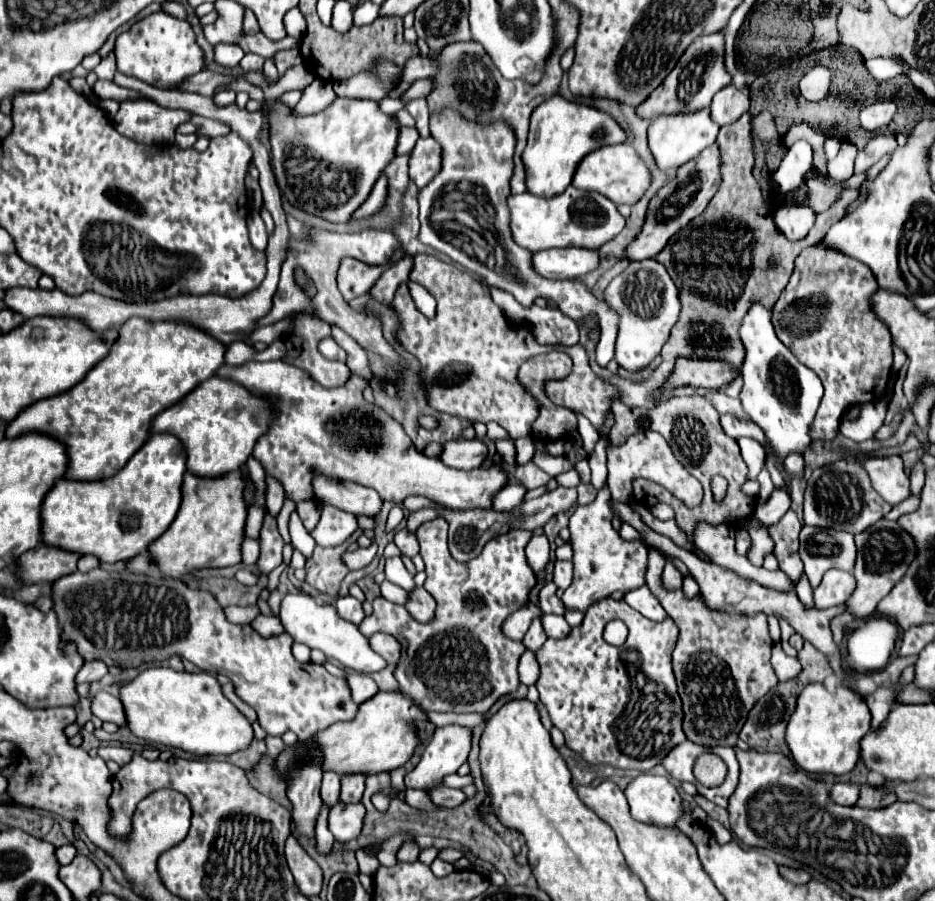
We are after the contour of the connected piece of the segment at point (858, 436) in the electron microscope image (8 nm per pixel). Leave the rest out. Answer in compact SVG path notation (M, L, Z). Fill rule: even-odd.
M883 403L861 405L861 413L855 421L841 423L841 435L855 443L863 443L879 431L883 421L885 421L885 405Z

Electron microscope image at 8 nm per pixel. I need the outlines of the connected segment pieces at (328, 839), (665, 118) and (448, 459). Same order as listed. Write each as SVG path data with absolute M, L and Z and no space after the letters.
M323 803L315 827L316 841L318 846L317 850L323 854L330 853L335 841L328 828L328 814L329 807Z
M699 109L689 115L659 115L649 127L649 149L661 169L677 169L683 163L695 159L705 147L713 145L719 133L719 125L711 119L711 109Z
M471 439L471 441L447 441L443 445L441 461L449 467L455 469L465 469L471 471L479 467L489 455L487 445L481 439Z

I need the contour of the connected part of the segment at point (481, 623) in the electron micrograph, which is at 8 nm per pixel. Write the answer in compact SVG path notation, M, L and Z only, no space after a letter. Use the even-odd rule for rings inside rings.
M441 517L423 523L417 529L417 539L421 545L421 557L425 561L425 589L431 591L433 599L437 601L437 613L431 623L419 623L414 620L404 605L398 605L387 601L385 597L375 597L373 601L373 615L365 617L359 625L361 633L365 637L371 637L373 633L389 633L393 635L401 645L401 657L395 669L395 679L399 681L399 691L409 695L415 703L419 703L425 711L437 711L437 713L473 713L473 711L489 711L493 703L513 693L519 687L519 673L517 663L519 657L525 653L523 641L507 639L501 633L503 621L527 605L529 591L535 587L537 577L533 569L529 567L525 559L525 545L533 537L531 531L525 529L511 529L505 535L493 537L481 551L479 557L475 557L469 563L457 563L449 549L447 549L447 521Z

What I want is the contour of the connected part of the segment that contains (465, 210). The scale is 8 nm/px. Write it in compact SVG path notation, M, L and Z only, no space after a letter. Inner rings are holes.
M443 107L441 111L431 115L429 121L431 137L441 143L441 171L435 175L435 179L419 191L419 241L425 245L449 255L455 263L465 267L467 271L483 277L491 287L499 287L509 291L523 307L531 307L537 297L545 297L557 303L559 311L567 315L573 321L583 319L585 315L593 313L599 317L601 327L601 339L597 345L597 363L605 367L611 361L611 353L615 351L615 335L619 333L619 315L603 303L603 299L593 297L589 287L579 279L543 279L541 275L535 275L535 267L531 267L531 251L519 247L515 239L511 239L511 227L509 227L509 211L507 211L507 199L511 195L511 177L513 177L513 153L515 153L515 131L511 125L503 121L495 121L489 125L483 125L479 121L471 121L465 115L459 115L453 107Z

